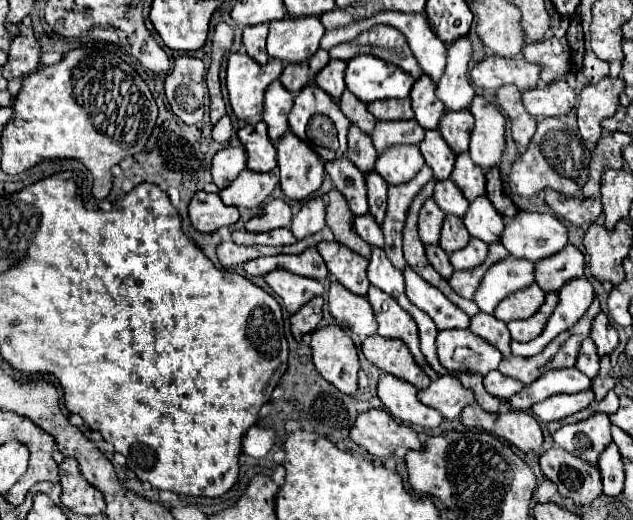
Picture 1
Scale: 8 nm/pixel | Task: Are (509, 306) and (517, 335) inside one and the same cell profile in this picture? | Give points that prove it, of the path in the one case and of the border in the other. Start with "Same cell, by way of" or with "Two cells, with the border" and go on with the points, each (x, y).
Two cells, with the border (506, 323), (532, 317), (544, 304), (545, 294)

